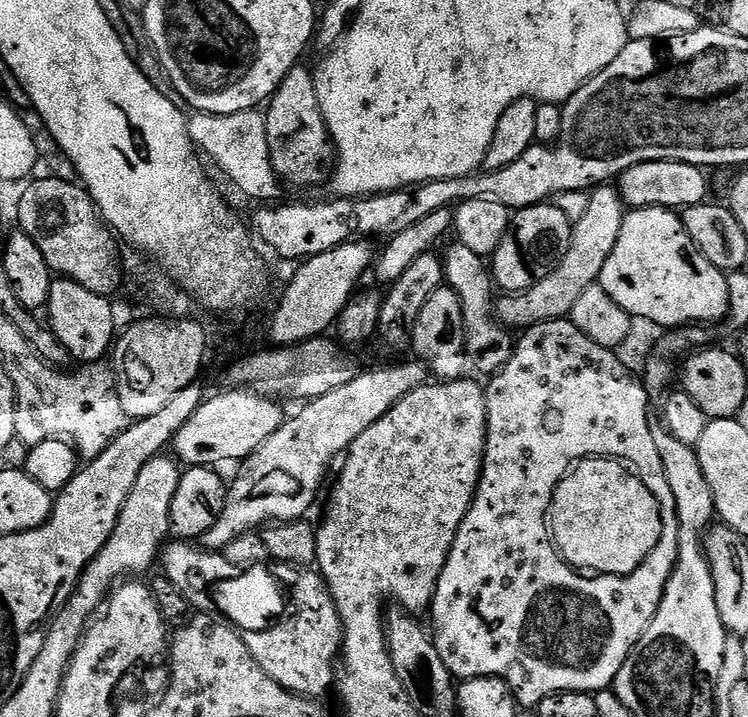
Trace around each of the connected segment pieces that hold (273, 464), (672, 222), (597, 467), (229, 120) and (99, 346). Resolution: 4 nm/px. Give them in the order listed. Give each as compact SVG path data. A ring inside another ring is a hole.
M413 362L413 364L398 364L394 368L376 368L373 372L361 371L346 386L338 386L330 390L330 394L309 399L303 405L304 408L297 416L289 415L278 430L254 454L250 454L248 459L243 461L240 473L236 476L236 481L227 485L228 497L222 506L222 514L218 514L218 522L202 538L203 547L208 550L222 550L234 542L234 538L246 535L247 532L256 532L273 522L283 522L286 520L302 520L309 514L312 503L316 500L316 495L320 492L320 487L324 484L324 479L328 476L328 467L337 460L341 454L347 453L348 447L362 434L362 430L374 426L382 414L386 414L397 402L406 394L410 394L415 388L422 387L429 379L430 373L423 364Z
M633 208L622 222L622 234L614 242L614 254L606 258L598 287L606 290L622 310L643 322L650 319L665 330L685 326L704 326L707 320L723 321L728 314L728 277L707 260L684 228L681 217L671 208Z
M606 456L581 460L561 480L552 495L552 542L565 562L577 570L601 576L625 576L658 546L662 514L658 498L646 490L635 472Z
M259 111L223 116L196 114L189 119L188 133L197 149L207 159L209 156L229 176L227 179L230 183L243 189L252 201L276 202L281 199L279 196L282 181L270 162L270 150L266 142L266 122Z
M56 278L52 281L52 289L48 295L46 320L54 334L66 346L73 361L100 362L109 355L114 344L114 329L112 327L112 304L106 297L91 293L78 282Z

